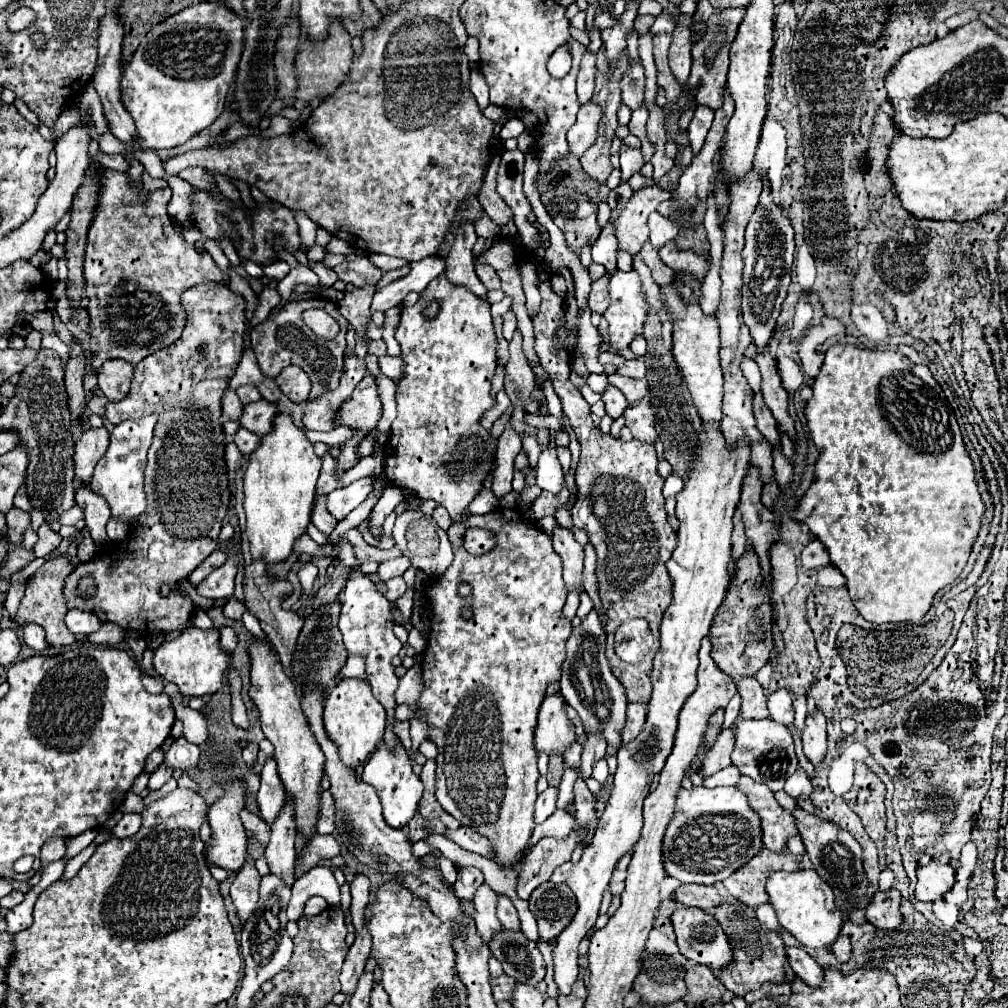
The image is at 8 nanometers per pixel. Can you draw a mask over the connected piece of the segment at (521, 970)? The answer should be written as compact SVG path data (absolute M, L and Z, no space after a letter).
M498 931L492 937L490 953L502 963L504 973L514 977L518 983L536 985L544 979L544 959L538 945L530 941L522 931Z

